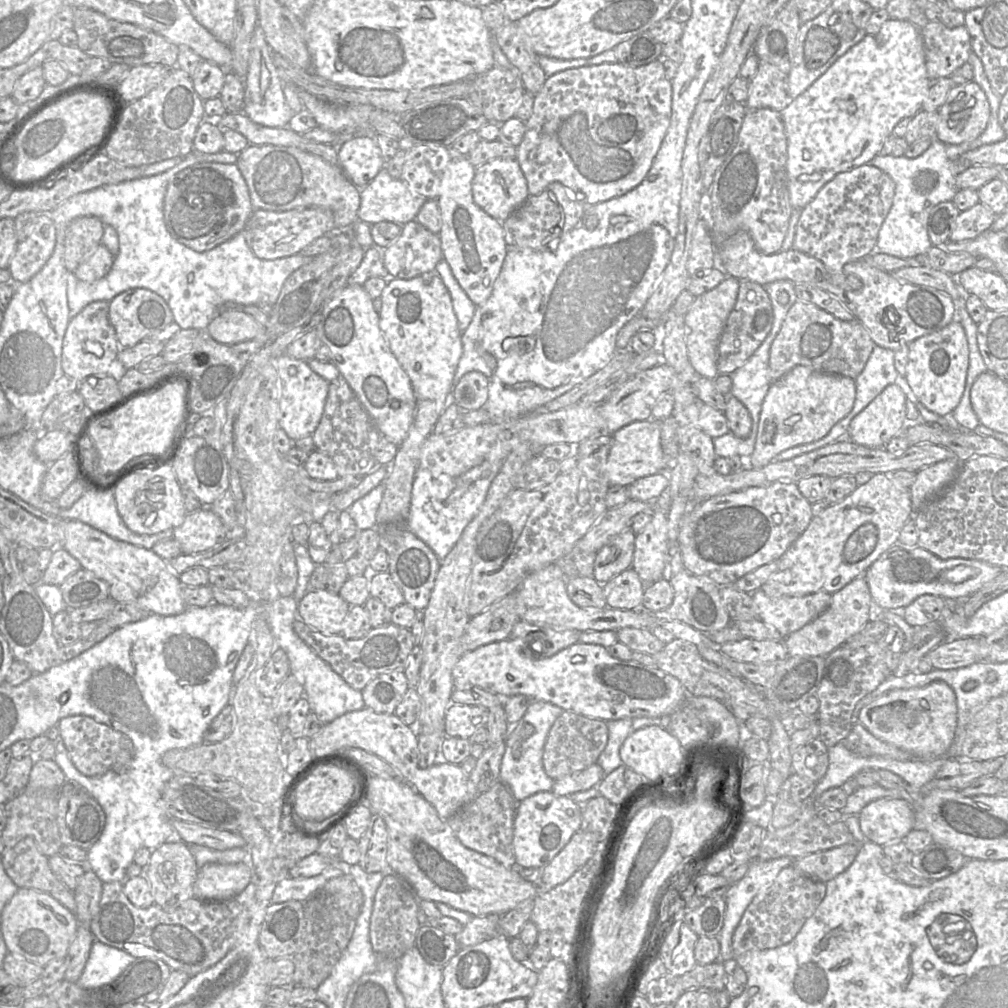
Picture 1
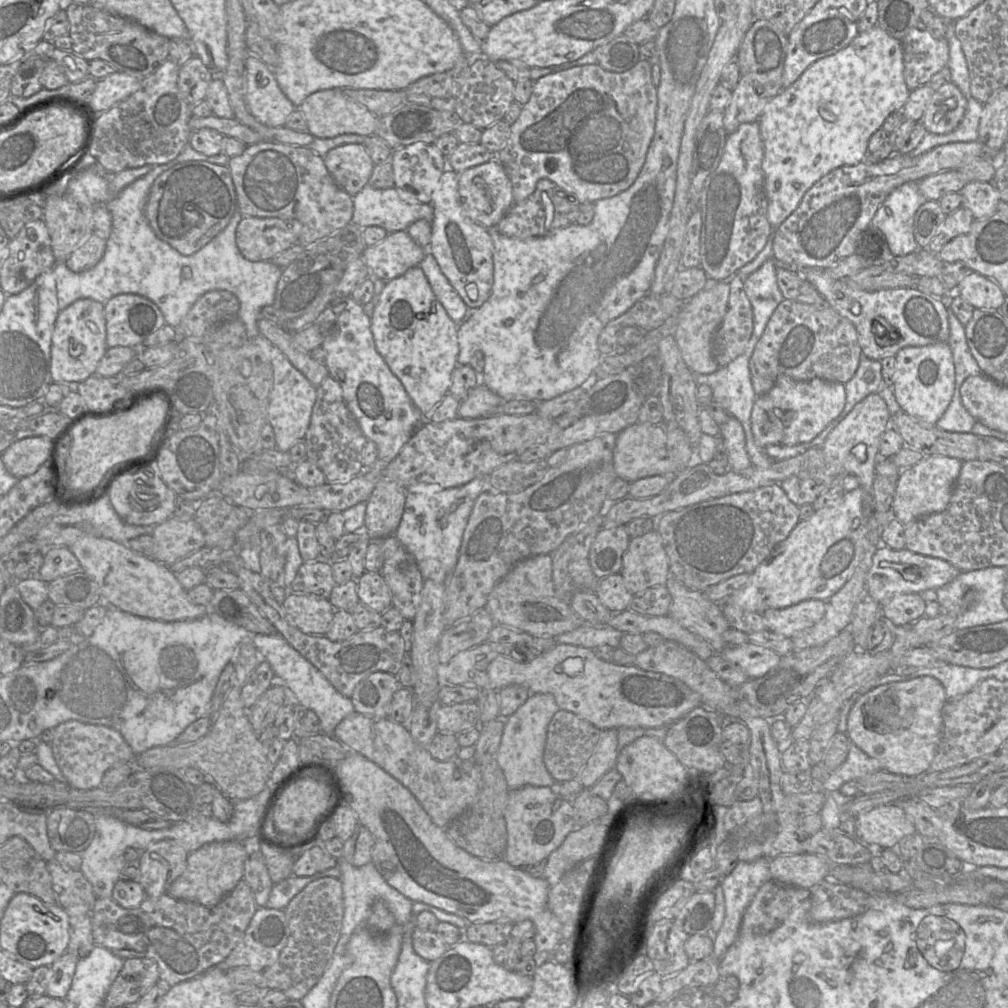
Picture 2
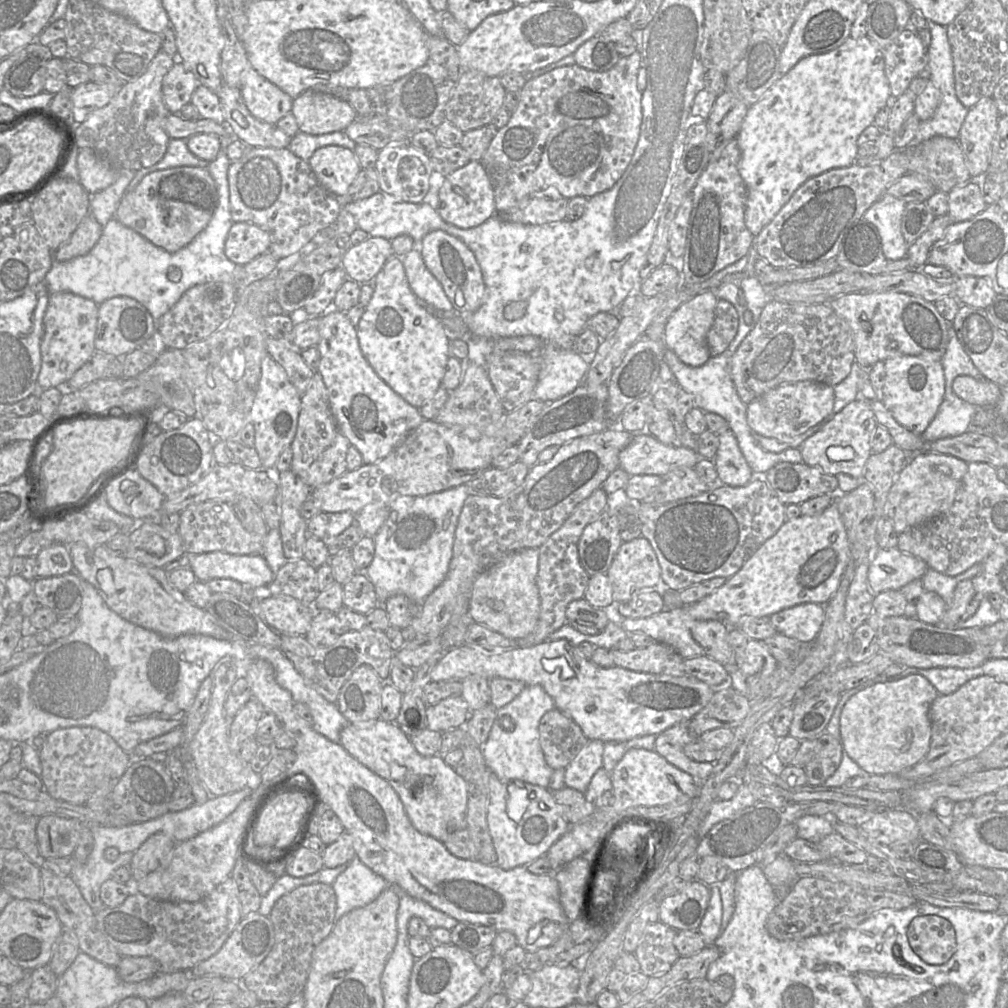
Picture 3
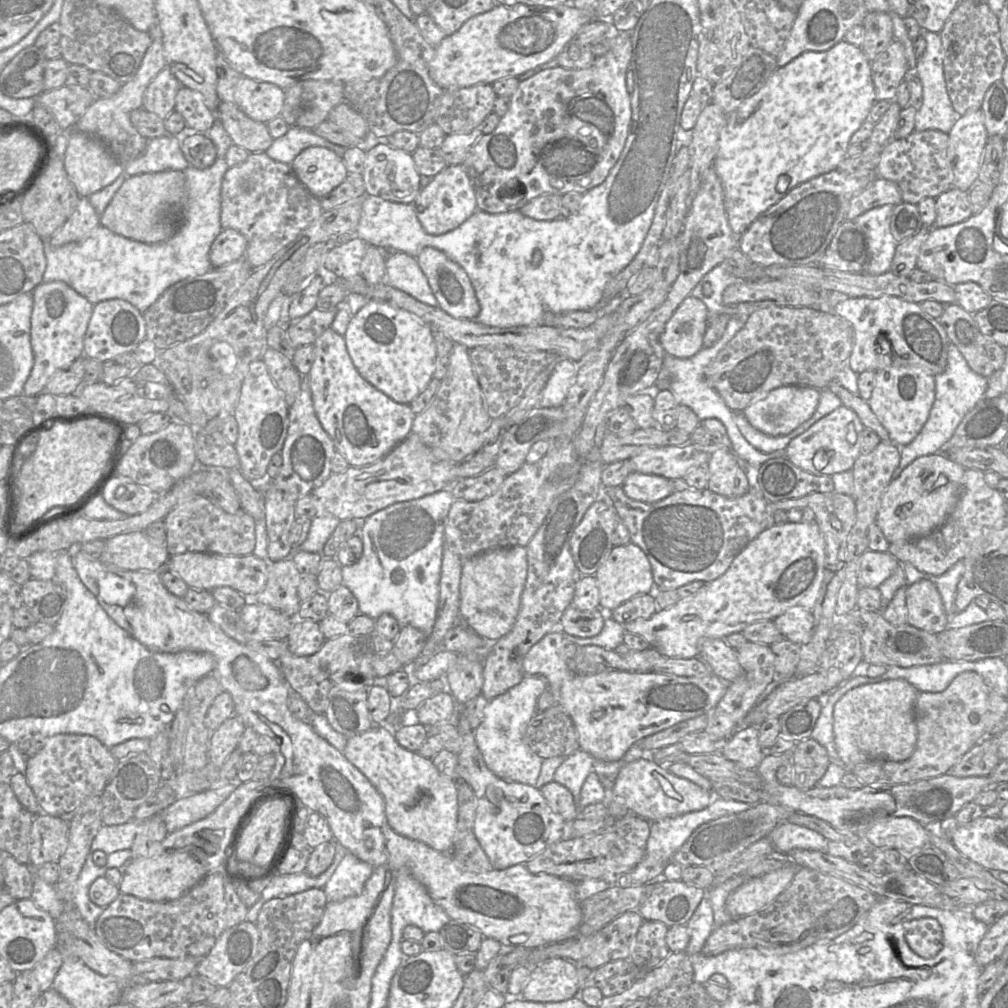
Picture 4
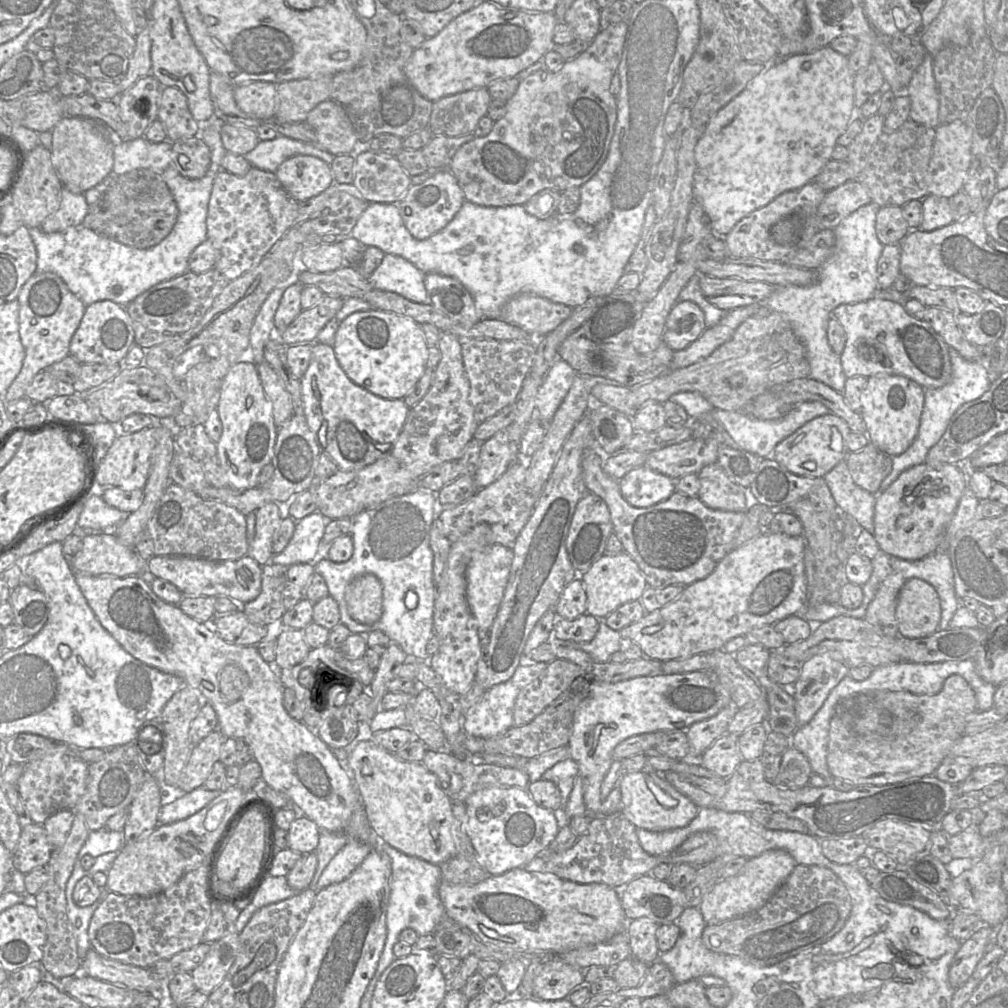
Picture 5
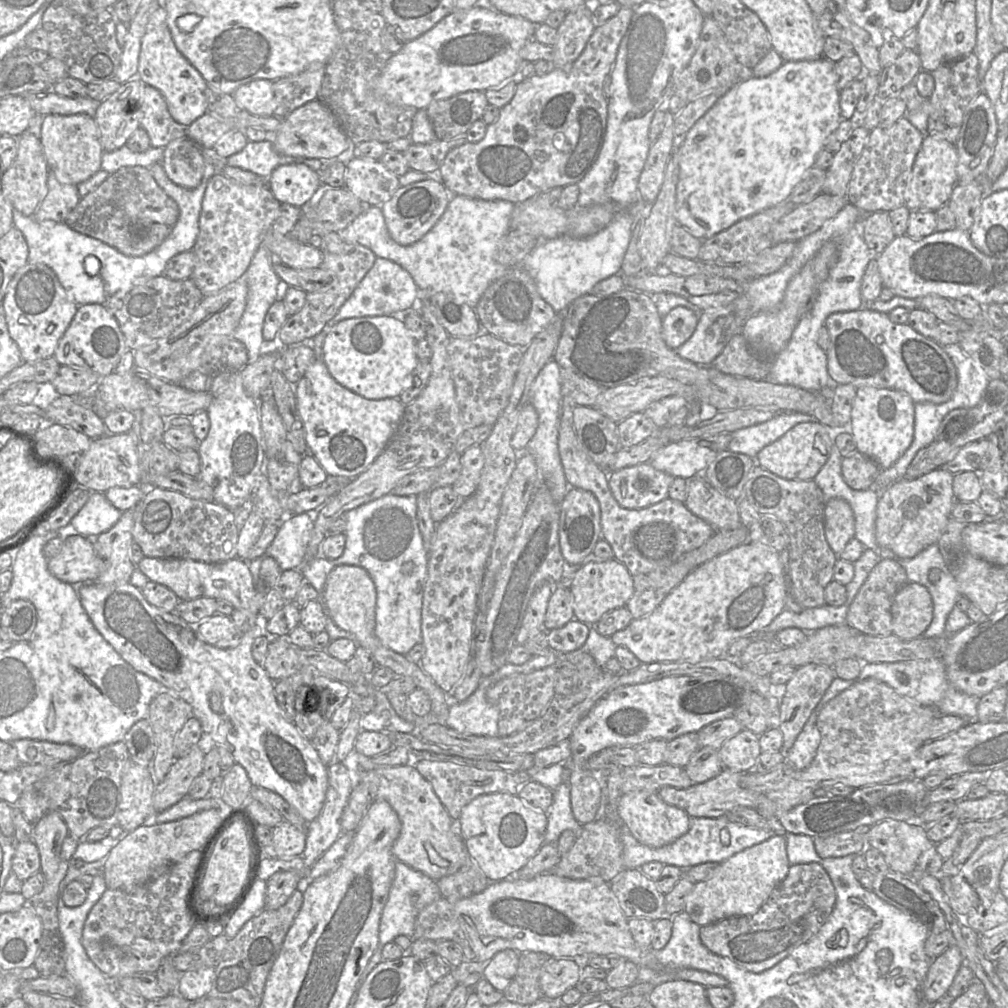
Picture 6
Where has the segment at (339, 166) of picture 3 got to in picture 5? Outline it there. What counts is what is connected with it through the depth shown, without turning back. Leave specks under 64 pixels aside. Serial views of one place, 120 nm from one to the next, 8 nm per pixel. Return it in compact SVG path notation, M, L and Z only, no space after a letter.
M295 155L275 172L286 191L298 202L326 191L334 182L330 165L313 155Z

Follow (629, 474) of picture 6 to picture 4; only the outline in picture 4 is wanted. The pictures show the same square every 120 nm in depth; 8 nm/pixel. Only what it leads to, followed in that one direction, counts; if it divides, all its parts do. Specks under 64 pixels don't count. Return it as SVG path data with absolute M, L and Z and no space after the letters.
M632 471L622 488L633 500L653 503L669 496L676 489L676 482L660 475Z

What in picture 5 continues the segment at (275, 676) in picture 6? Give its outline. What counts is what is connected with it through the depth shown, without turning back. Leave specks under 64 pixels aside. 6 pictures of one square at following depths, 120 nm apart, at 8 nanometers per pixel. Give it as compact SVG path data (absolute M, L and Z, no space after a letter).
M276 629L275 642L275 664L281 669L301 663L311 650L304 639L303 629Z

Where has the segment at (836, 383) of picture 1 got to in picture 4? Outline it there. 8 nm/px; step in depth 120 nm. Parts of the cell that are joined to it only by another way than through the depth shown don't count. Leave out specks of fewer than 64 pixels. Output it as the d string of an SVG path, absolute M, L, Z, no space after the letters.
M781 386L749 404L742 414L755 429L764 434L787 435L811 418L818 406L820 393L821 390L809 386Z

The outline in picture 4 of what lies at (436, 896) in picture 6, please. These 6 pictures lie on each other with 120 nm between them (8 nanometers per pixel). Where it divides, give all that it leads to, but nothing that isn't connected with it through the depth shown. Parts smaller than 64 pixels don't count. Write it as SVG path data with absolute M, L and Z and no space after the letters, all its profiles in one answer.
M406 870L397 871L391 910L391 932L396 945L408 925L417 926L424 933L438 932L450 920L418 880Z

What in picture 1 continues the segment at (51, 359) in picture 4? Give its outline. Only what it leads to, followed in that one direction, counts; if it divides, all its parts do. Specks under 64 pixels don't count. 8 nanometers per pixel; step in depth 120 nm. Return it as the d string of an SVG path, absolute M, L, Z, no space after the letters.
M95 301L85 306L70 319L62 345L62 370L64 375L82 382L90 376L106 377L111 363L117 359L120 347L116 333L109 321L109 302Z

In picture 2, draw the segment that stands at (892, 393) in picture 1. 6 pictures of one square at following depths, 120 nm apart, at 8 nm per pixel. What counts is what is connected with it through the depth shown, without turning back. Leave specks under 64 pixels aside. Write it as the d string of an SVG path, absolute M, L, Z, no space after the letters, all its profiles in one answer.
M877 392L871 393L852 408L847 416L830 431L822 444L828 470L832 475L854 474L860 481L859 487L865 492L866 514L874 511L871 488L877 476L875 466L879 459L880 439L885 430L890 427L890 418L891 414L885 401Z

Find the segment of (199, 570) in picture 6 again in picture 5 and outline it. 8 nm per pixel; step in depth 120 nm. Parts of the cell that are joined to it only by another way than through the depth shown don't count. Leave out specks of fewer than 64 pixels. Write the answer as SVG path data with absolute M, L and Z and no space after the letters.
M247 555L222 562L187 556L152 556L147 561L147 568L156 578L175 585L183 595L227 596L234 601L248 603L261 592L262 566Z

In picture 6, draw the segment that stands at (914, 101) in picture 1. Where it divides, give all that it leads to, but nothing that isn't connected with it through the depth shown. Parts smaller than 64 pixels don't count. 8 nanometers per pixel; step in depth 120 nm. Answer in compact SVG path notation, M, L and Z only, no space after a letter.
M825 57L786 61L768 76L740 81L683 138L677 139L679 176L675 218L678 225L694 237L706 240L741 219L787 201L804 172L813 166L826 137L842 119L834 63Z

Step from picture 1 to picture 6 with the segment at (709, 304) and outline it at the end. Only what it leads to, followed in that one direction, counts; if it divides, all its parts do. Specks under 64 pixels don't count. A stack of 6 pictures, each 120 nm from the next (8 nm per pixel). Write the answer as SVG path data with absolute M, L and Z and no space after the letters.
M678 306L672 309L662 321L663 338L667 346L677 350L693 335L699 316L693 310Z

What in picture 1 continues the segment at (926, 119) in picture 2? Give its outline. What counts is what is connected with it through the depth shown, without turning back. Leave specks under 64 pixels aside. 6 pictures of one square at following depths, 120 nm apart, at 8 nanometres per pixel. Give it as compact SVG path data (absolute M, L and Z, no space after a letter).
M974 81L953 87L937 112L936 138L954 145L975 140L986 129L991 115L987 96Z

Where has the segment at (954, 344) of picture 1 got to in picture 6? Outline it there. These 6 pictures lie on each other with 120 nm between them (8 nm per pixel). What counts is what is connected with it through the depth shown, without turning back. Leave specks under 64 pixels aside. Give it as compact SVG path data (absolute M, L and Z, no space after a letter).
M859 387L848 425L857 451L874 460L882 470L889 468L908 450L914 439L914 413L915 402L903 391Z

